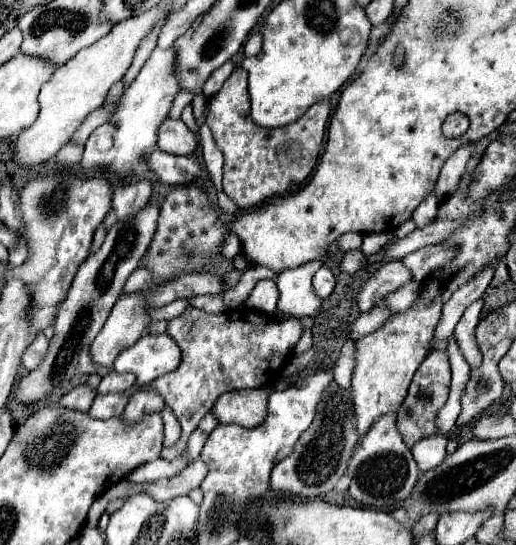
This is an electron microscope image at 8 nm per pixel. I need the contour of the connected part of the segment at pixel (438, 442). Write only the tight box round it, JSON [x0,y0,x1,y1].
[412,435,448,471]

